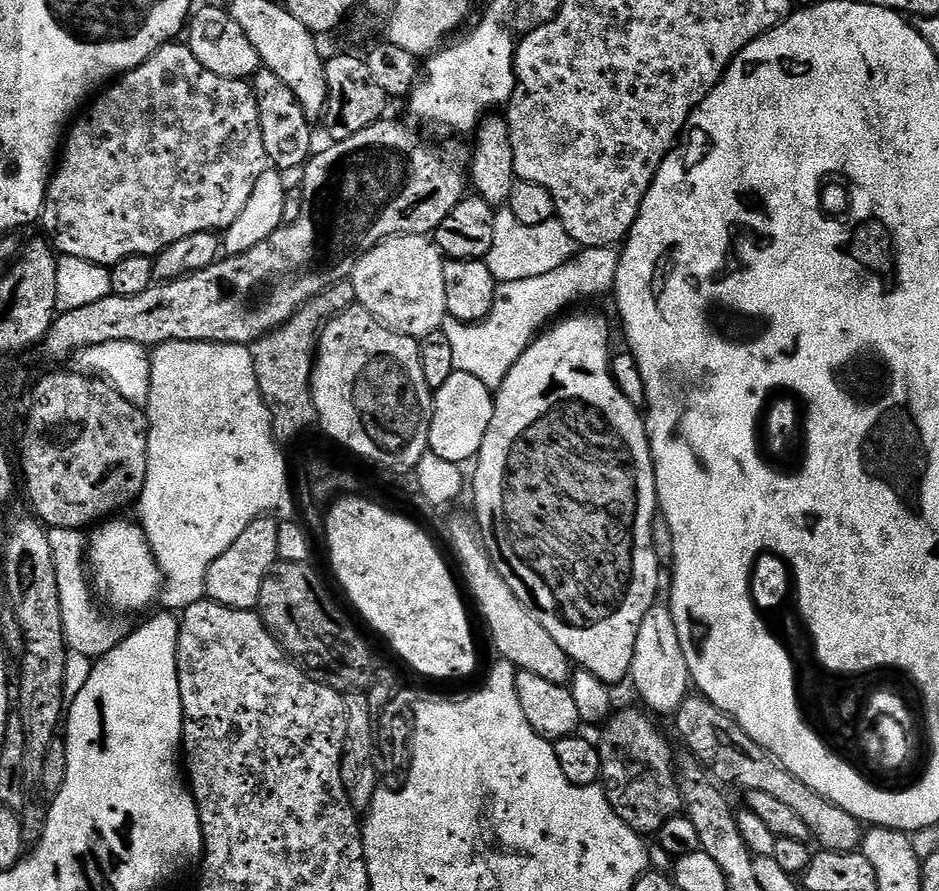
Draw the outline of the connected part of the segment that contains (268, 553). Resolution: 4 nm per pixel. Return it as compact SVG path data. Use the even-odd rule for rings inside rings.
M275 515L260 516L235 540L234 546L226 550L226 554L221 554L214 558L214 566L206 574L207 599L218 602L227 608L237 608L238 610L252 610L259 605L262 594L262 582L266 582L266 574L280 560L278 554L278 530L281 526L279 519L275 520Z

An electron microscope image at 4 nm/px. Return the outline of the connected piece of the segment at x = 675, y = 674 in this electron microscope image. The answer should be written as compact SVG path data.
M653 606L646 614L646 618L642 618L642 626L638 626L638 642L634 642L630 684L636 687L637 694L642 696L654 711L671 717L690 695L690 677L686 666L686 654L682 654L682 642L678 640L678 626L674 626L671 607L660 607Z

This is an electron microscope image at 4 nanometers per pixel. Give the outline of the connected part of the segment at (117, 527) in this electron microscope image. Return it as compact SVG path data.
M120 518L101 523L88 540L86 564L90 569L90 580L99 599L114 611L140 612L161 599L164 576L139 523L116 519Z

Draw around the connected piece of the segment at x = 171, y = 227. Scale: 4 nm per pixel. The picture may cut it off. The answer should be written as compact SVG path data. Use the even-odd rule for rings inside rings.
M169 42L161 46L145 64L132 72L125 72L115 83L105 87L87 108L71 125L63 141L58 167L51 173L48 193L44 196L42 225L44 224L45 230L49 232L47 235L60 256L86 258L86 262L111 266L122 262L122 258L131 256L155 258L162 250L166 250L166 246L174 246L174 242L182 242L182 238L187 236L203 232L223 233L238 218L238 214L242 214L246 202L250 202L250 194L254 194L254 182L258 182L260 175L269 167L266 146L262 142L258 102L251 83L248 80L222 78L214 74L214 70L206 70L206 66L202 66L202 62L194 58L194 54L184 42Z

